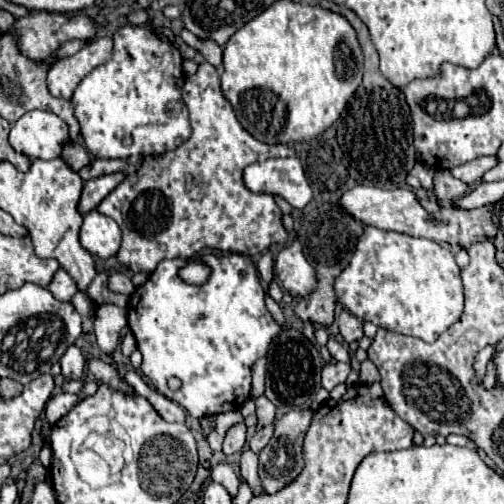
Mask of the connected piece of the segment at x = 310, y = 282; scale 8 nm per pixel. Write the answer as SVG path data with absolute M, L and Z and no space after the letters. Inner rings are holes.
M296 238L291 246L283 248L275 260L275 274L283 288L293 296L307 296L315 290L317 278L313 266L305 260L301 242Z

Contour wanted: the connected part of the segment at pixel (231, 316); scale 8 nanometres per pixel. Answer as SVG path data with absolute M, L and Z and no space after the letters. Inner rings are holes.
M241 254L229 256L203 256L207 266L211 266L211 278L203 286L185 284L177 270L179 258L163 260L149 280L139 286L129 296L129 328L135 334L137 348L143 354L141 372L155 384L155 388L165 394L169 400L179 402L193 418L203 418L209 414L239 410L251 392L251 366L257 358L265 356L267 346L281 326L273 320L265 308L263 288L257 278L255 266ZM177 376L183 386L177 392L171 392L167 380Z

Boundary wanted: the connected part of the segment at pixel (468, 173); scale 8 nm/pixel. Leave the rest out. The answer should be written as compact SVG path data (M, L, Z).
M483 156L483 158L477 158L477 160L473 160L473 162L467 162L467 164L463 164L463 166L453 168L451 174L453 174L455 178L459 178L461 182L465 182L465 184L475 184L475 182L481 180L481 176L483 176L487 170L491 170L497 162L499 162L497 156Z

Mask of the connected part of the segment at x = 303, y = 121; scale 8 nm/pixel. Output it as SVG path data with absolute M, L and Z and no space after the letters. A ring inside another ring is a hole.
M275 2L259 18L253 18L237 30L223 46L223 96L235 108L239 124L265 144L309 142L323 134L347 108L361 84L361 76L363 54L353 26L341 14L299 2Z

